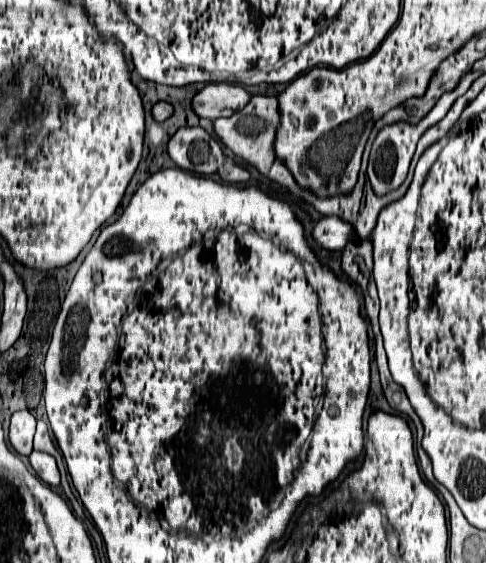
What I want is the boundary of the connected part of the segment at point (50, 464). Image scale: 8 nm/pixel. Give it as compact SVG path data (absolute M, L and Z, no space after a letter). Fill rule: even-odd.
M33 451L29 455L29 461L31 461L31 467L41 481L45 481L51 487L59 485L59 469L57 469L57 463L51 455L47 455L43 451Z

